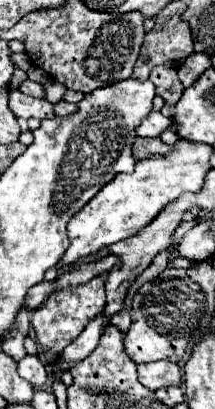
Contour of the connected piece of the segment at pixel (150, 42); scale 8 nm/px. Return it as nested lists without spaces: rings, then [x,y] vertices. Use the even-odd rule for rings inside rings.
[[[174,17],[170,21],[176,23],[156,21],[156,27],[146,33],[142,43],[144,45],[142,53],[134,67],[134,75],[132,75],[134,79],[146,81],[152,67],[158,63],[172,63],[172,67],[178,69],[184,63],[184,59],[194,51],[188,23],[182,21],[180,17]]]

